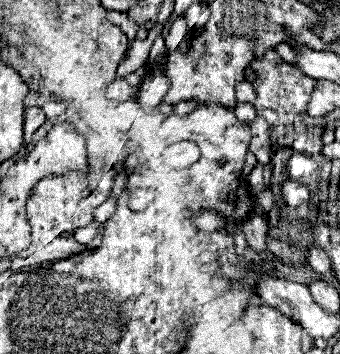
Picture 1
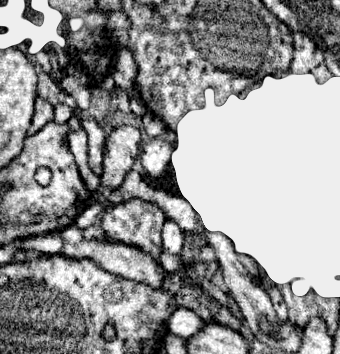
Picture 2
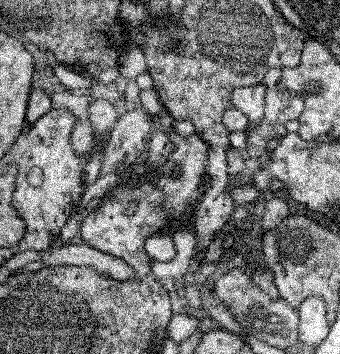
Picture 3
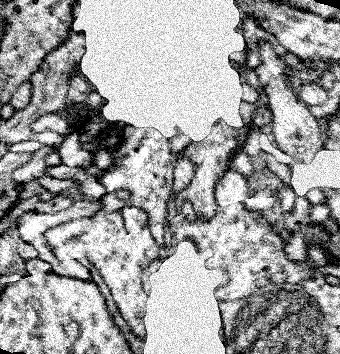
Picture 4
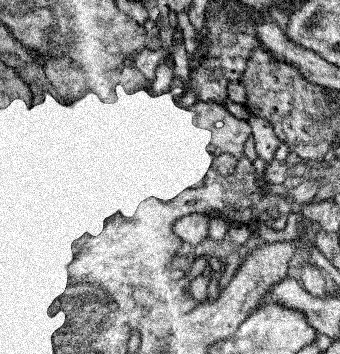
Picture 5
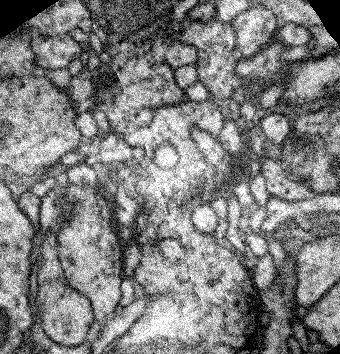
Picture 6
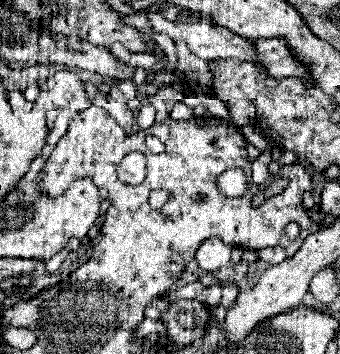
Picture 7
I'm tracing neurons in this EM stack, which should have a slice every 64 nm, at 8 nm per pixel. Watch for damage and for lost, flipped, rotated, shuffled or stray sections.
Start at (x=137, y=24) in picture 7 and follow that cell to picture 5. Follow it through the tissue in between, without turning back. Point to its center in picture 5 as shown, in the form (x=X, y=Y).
(x=135, y=10)

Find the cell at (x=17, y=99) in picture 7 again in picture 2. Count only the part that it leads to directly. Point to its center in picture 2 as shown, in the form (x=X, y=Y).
(x=44, y=110)

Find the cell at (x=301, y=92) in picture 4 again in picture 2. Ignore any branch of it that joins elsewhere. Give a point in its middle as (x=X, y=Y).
(x=317, y=348)

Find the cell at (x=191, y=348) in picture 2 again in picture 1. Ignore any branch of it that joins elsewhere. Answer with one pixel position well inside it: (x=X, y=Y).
(x=267, y=335)

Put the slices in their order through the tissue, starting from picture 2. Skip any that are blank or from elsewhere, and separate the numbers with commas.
2, 3, 6, 1, 5, 4, 7

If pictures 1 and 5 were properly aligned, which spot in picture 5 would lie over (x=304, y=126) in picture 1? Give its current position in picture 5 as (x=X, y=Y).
(x=311, y=133)

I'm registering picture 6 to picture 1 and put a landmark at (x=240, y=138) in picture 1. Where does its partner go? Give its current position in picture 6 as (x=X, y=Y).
(x=202, y=113)

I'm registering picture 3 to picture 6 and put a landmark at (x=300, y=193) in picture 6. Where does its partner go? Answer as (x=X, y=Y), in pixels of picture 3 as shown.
(x=263, y=283)

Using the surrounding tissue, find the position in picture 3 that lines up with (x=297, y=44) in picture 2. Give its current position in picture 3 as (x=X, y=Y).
(x=303, y=39)

